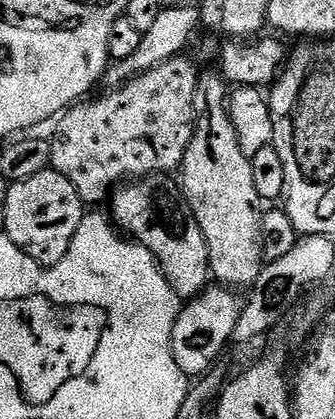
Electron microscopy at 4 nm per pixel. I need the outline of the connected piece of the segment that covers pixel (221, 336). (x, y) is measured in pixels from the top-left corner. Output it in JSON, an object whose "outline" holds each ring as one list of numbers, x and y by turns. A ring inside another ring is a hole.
{"outline":[[213,285,180,308,170,345,173,347,177,367,181,368,182,373,189,379,204,376,216,364,215,359,226,343,228,345,232,340,241,308,240,300,237,301,236,297,238,296,232,290]]}

